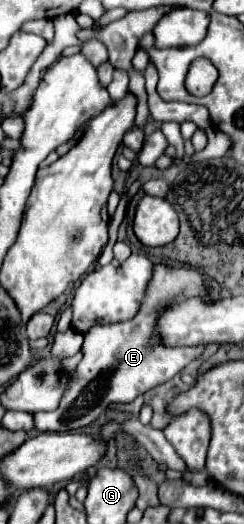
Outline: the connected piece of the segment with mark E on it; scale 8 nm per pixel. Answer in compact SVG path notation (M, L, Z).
M163 264L155 266L155 276L149 284L145 302L133 320L107 324L107 326L93 326L85 334L85 342L81 348L83 358L69 376L67 392L63 394L59 408L55 408L53 412L37 412L35 430L37 432L69 432L69 430L89 426L109 404L133 402L139 394L179 374L191 360L201 356L203 346L165 348L161 344L151 344L155 322L159 318L159 312L165 306L169 306L171 300L175 302L181 296L189 298L189 296L203 296L203 294L205 298L209 296L201 270L197 268L175 270Z

